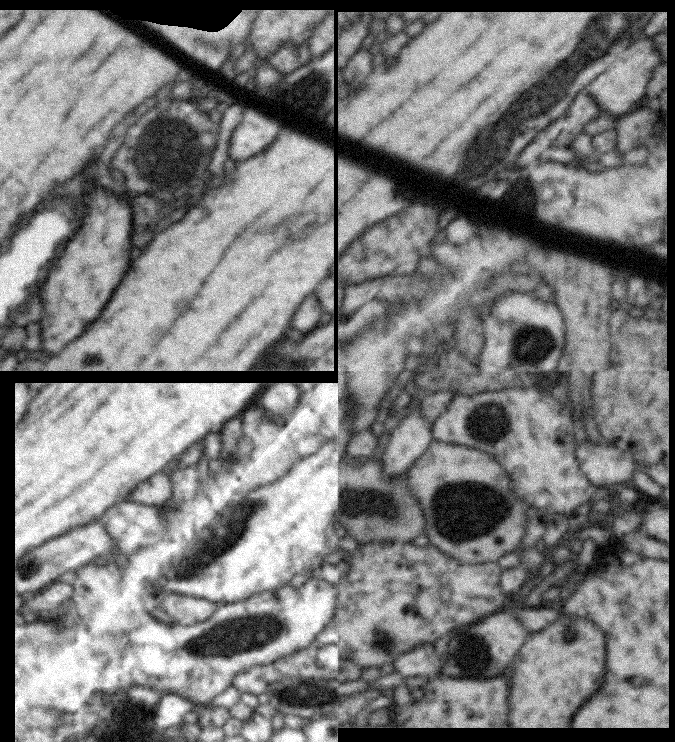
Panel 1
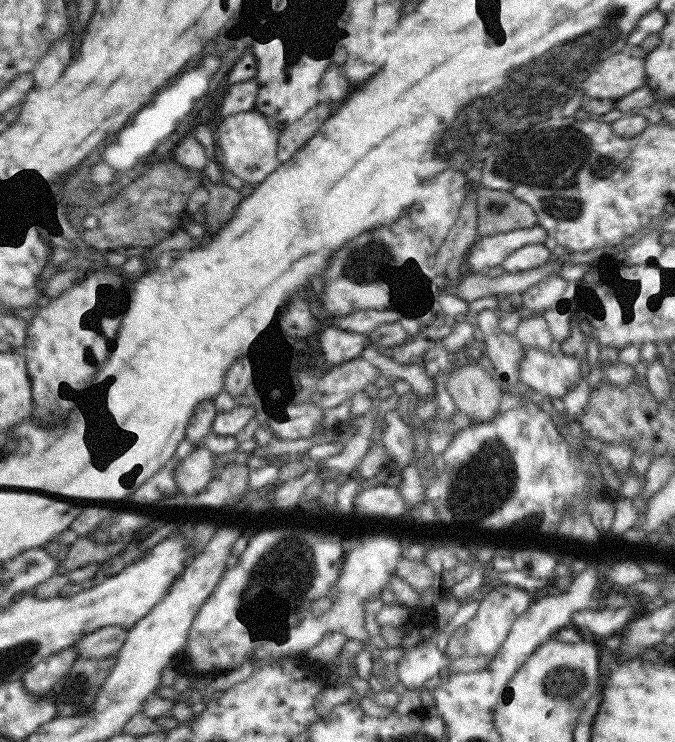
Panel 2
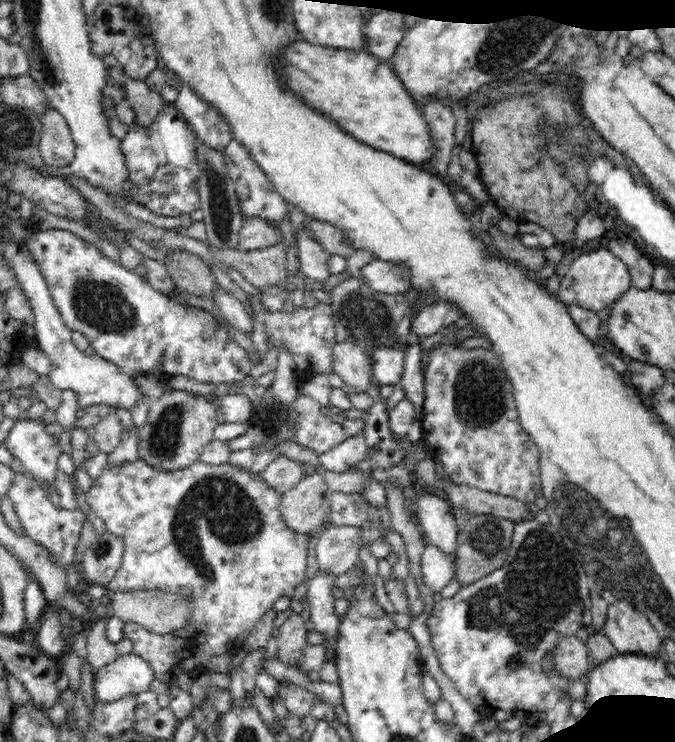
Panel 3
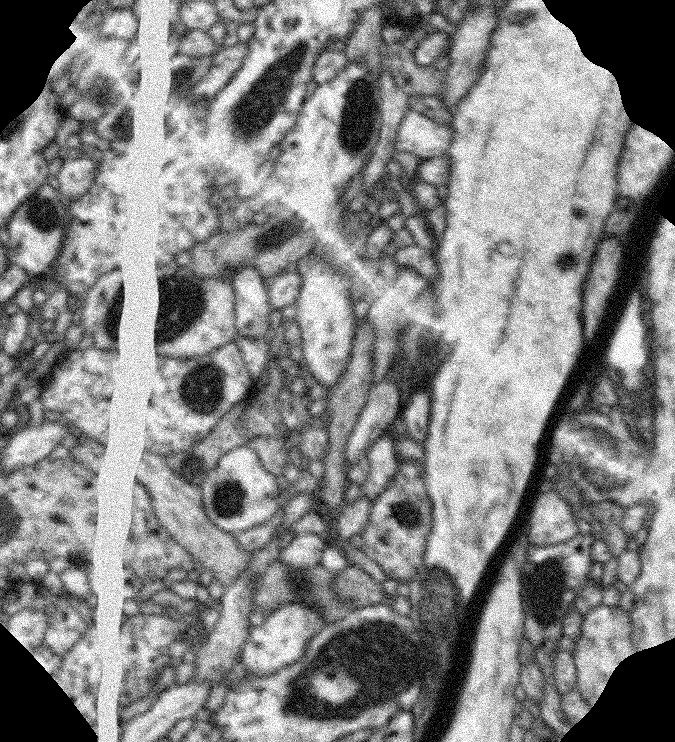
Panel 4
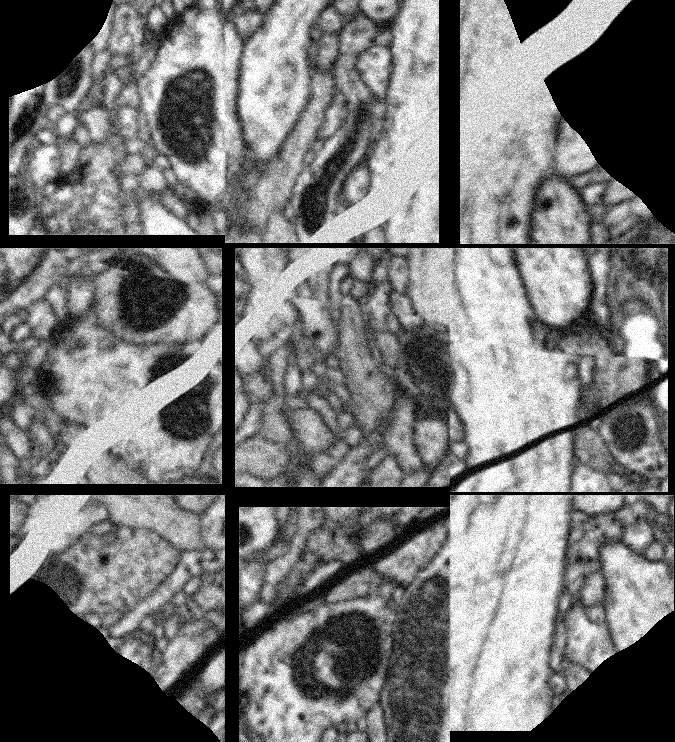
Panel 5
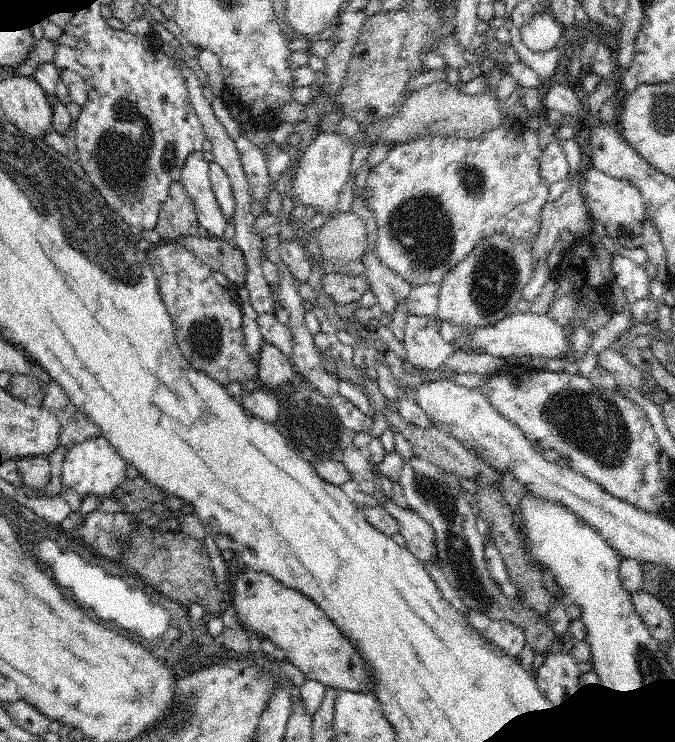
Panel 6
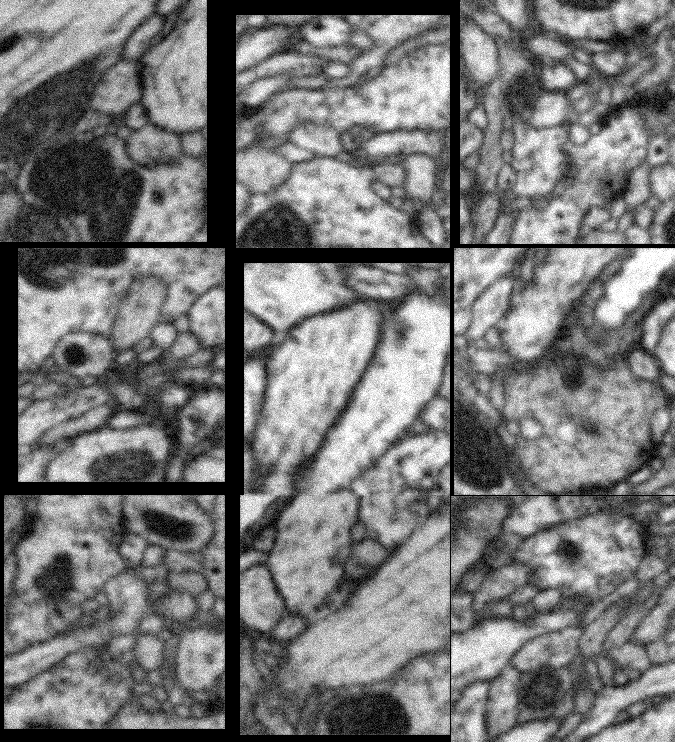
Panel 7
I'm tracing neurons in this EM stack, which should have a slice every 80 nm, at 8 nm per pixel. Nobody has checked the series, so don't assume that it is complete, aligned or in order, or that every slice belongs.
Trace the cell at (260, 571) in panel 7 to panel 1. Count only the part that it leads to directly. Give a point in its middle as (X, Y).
(259, 128)

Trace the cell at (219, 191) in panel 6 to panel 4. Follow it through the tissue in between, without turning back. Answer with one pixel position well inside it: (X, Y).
(305, 551)

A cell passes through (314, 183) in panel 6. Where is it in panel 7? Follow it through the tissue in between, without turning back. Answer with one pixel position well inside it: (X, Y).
(401, 142)

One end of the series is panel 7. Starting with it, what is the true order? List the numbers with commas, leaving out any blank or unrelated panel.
7, 3, 2, 6, 5, 4, 1

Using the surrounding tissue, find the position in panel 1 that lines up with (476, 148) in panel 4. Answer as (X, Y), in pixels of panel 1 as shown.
(110, 488)

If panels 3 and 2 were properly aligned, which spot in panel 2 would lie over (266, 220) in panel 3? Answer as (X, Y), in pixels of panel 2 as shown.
(187, 469)

